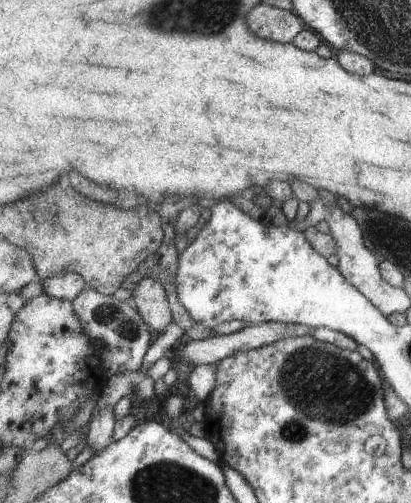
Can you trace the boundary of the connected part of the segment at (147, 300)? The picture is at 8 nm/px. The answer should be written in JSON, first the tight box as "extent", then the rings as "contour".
{"extent":[132,277,174,334],"contour":[[[145,277],[132,295],[136,308],[156,334],[162,333],[174,321],[168,291],[154,277]]]}

